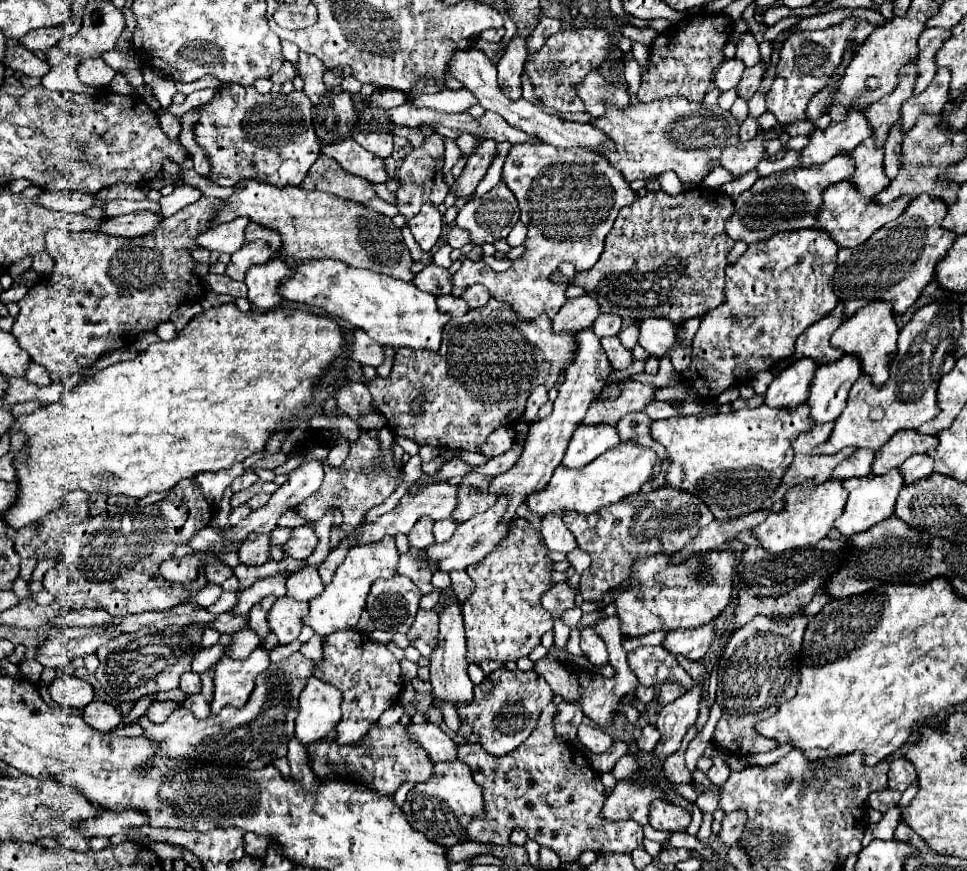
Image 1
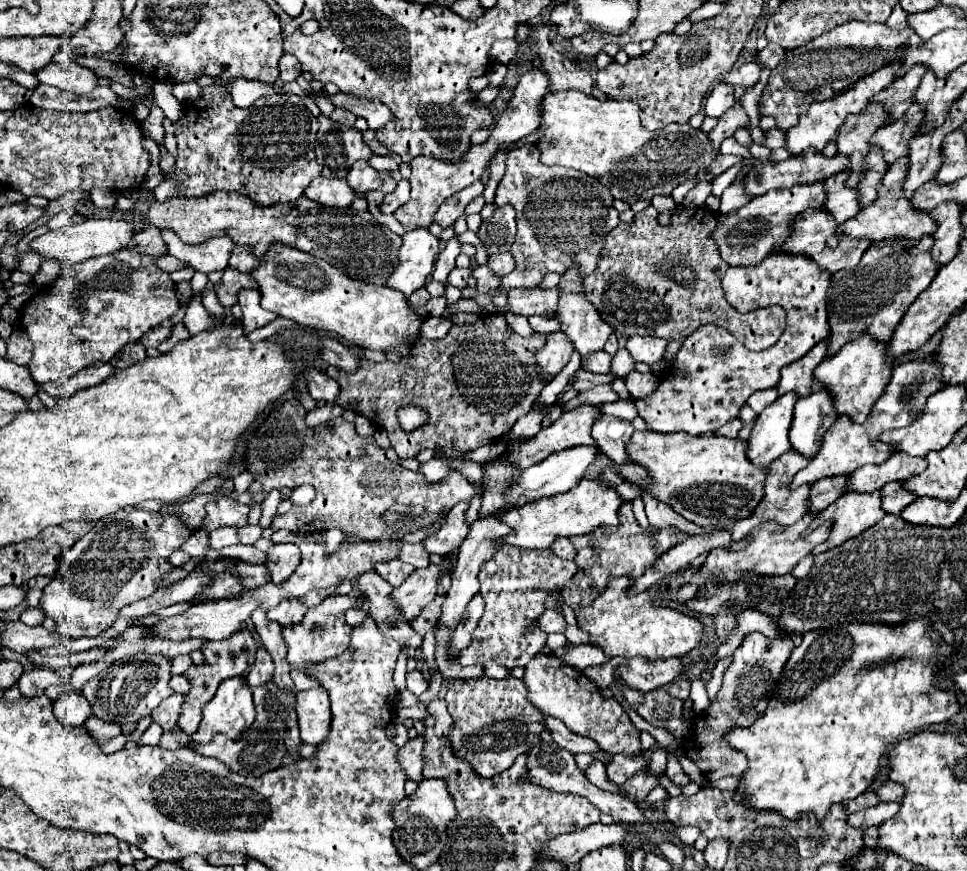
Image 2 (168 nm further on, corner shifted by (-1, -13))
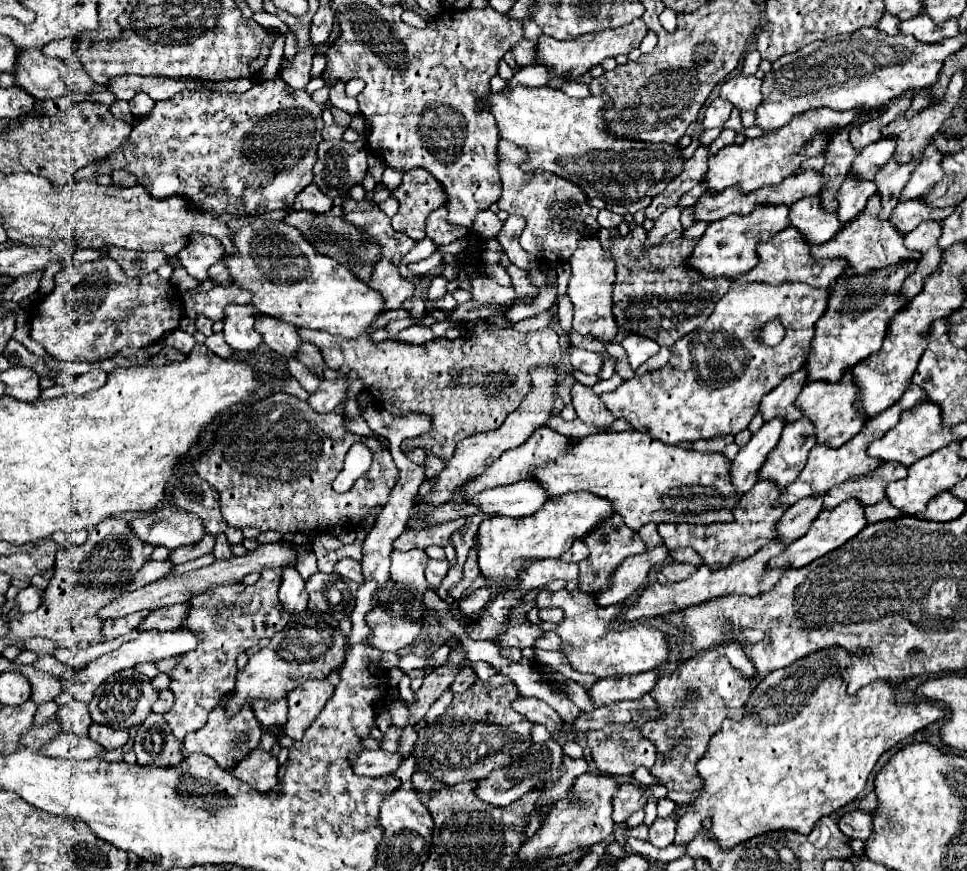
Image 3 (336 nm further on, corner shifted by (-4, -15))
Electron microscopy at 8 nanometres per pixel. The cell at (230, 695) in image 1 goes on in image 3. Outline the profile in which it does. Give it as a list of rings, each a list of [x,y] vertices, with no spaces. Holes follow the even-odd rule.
[[[223,696],[221,704],[209,714],[207,724],[201,730],[197,730],[197,732],[187,734],[185,740],[183,740],[183,754],[185,756],[191,756],[195,752],[207,754],[223,770],[235,768],[235,764],[239,764],[239,760],[243,760],[247,754],[251,754],[255,748],[259,748],[259,740],[261,740],[261,734],[263,734],[261,728],[259,728],[259,722],[255,722],[255,716],[253,716],[251,706],[243,706],[243,710],[235,718],[227,718],[225,716],[225,702],[227,700],[229,698]]]

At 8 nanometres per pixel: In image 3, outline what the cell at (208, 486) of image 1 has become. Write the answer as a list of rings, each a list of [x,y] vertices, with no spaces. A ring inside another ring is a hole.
[[[163,506],[151,514],[143,514],[131,520],[129,528],[145,544],[165,548],[197,544],[205,536],[203,520],[191,516],[191,512],[183,512],[179,506]]]

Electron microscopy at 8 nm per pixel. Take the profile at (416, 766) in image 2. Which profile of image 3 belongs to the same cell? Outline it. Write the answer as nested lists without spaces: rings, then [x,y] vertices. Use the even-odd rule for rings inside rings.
[[[363,750],[351,764],[355,764],[355,772],[359,776],[385,776],[385,774],[395,774],[395,770],[401,766],[403,758],[399,752],[391,754],[385,750]]]

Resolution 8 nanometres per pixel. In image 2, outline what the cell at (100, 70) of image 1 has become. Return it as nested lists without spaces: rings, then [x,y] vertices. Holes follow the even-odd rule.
[[[60,62],[60,64],[48,64],[36,72],[40,84],[56,86],[60,90],[72,92],[72,94],[88,94],[98,86],[98,76],[76,62]]]

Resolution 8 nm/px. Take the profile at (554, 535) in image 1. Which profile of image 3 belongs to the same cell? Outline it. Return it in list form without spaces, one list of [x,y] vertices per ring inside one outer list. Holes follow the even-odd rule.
[[[575,540],[575,544],[561,556],[563,562],[581,562],[587,558],[587,546],[583,544],[583,540]]]

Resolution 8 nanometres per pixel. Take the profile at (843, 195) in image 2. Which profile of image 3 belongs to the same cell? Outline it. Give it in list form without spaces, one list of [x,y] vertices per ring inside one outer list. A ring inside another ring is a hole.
[[[803,198],[791,206],[791,226],[801,232],[803,242],[825,244],[841,228],[835,212],[825,212],[819,206],[819,198]]]

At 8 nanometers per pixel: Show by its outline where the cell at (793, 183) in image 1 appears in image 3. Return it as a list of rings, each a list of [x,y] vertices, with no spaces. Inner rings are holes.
[[[777,204],[777,206],[759,206],[755,212],[747,216],[727,216],[723,220],[711,222],[705,230],[705,234],[697,240],[691,256],[687,258],[687,268],[697,268],[703,278],[733,278],[739,274],[747,274],[755,264],[759,262],[755,254],[755,246],[761,240],[769,240],[777,232],[789,226],[789,206]]]

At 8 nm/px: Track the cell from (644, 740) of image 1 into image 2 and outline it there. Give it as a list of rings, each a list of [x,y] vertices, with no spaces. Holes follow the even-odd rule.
[[[616,754],[612,756],[612,762],[606,766],[606,772],[614,784],[624,784],[632,774],[642,770],[646,766],[644,756],[624,756]]]

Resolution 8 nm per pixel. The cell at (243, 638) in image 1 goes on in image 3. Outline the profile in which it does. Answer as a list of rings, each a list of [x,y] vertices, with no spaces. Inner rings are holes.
[[[271,568],[261,572],[261,580],[245,586],[241,582],[209,588],[201,596],[191,596],[187,600],[187,620],[183,628],[191,628],[199,636],[199,644],[193,652],[181,656],[177,666],[169,672],[169,690],[175,696],[173,708],[165,714],[175,738],[183,740],[185,734],[203,728],[209,712],[219,704],[223,694],[229,694],[235,686],[235,658],[241,652],[253,648],[261,638],[269,638],[283,630],[295,612],[285,612],[279,604],[277,590],[281,584],[283,568]]]

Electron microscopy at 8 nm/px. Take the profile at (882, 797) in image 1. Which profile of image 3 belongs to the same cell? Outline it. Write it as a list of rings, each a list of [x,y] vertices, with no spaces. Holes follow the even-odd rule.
[[[853,810],[841,816],[839,820],[839,828],[845,832],[847,838],[859,838],[859,840],[867,840],[871,834],[871,814],[863,812],[863,810]]]

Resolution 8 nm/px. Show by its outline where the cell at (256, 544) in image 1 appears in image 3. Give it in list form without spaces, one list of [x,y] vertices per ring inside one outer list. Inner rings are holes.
[[[173,604],[171,608],[159,608],[155,612],[149,612],[143,622],[139,624],[139,632],[149,632],[149,630],[175,630],[183,624],[185,620],[185,610],[187,604]]]

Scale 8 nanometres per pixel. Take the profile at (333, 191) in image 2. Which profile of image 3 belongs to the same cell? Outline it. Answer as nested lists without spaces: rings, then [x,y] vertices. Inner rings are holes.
[[[309,184],[303,192],[299,192],[299,196],[291,208],[321,214],[321,212],[329,212],[333,208],[333,200],[325,192],[321,192],[317,188],[317,184]]]

